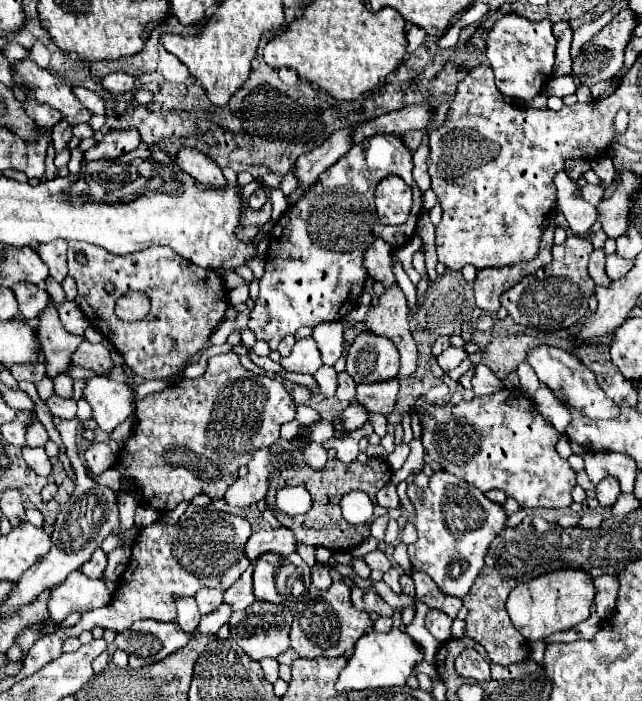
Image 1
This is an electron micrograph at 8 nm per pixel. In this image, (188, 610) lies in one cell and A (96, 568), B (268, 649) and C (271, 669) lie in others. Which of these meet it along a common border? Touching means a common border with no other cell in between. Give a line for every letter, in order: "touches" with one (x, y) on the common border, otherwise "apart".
A: apart
B: apart
C: apart

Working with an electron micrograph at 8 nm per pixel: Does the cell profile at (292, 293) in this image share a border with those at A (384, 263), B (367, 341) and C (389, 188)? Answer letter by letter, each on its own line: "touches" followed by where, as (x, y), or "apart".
A: touches (367, 249)
B: apart
C: touches (375, 202)

